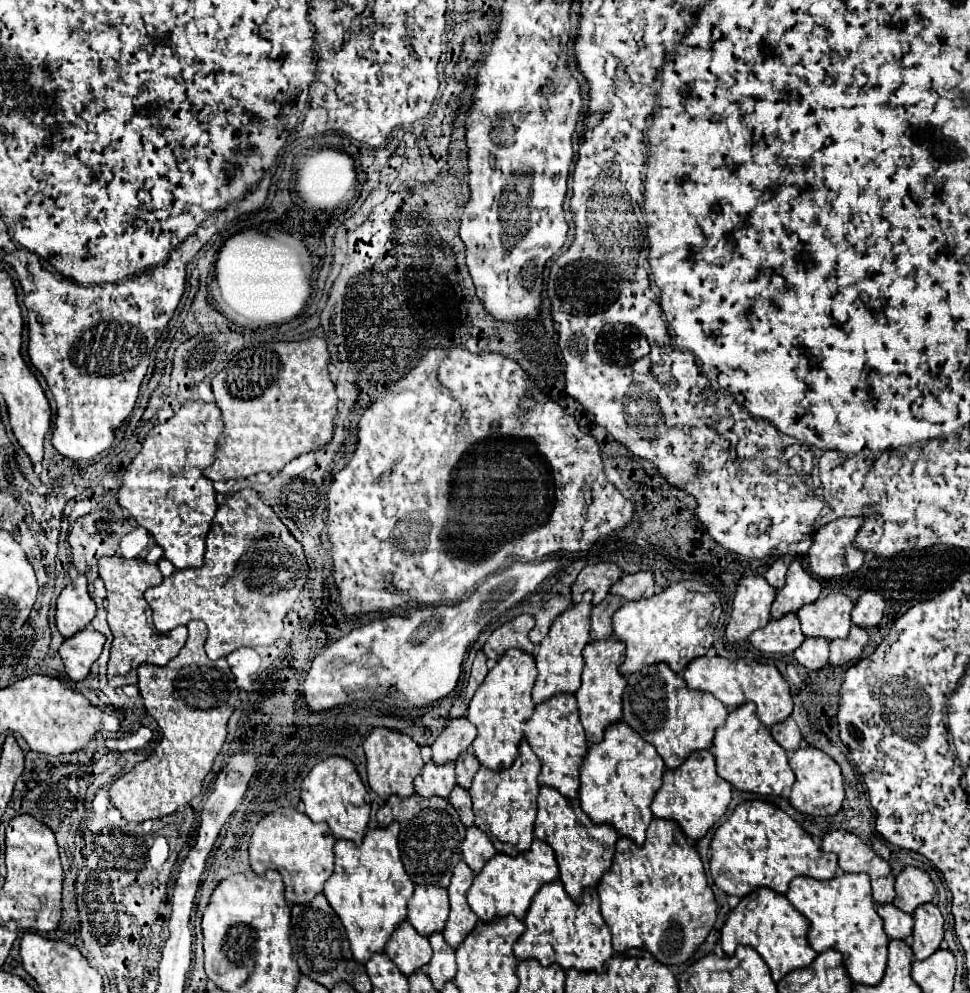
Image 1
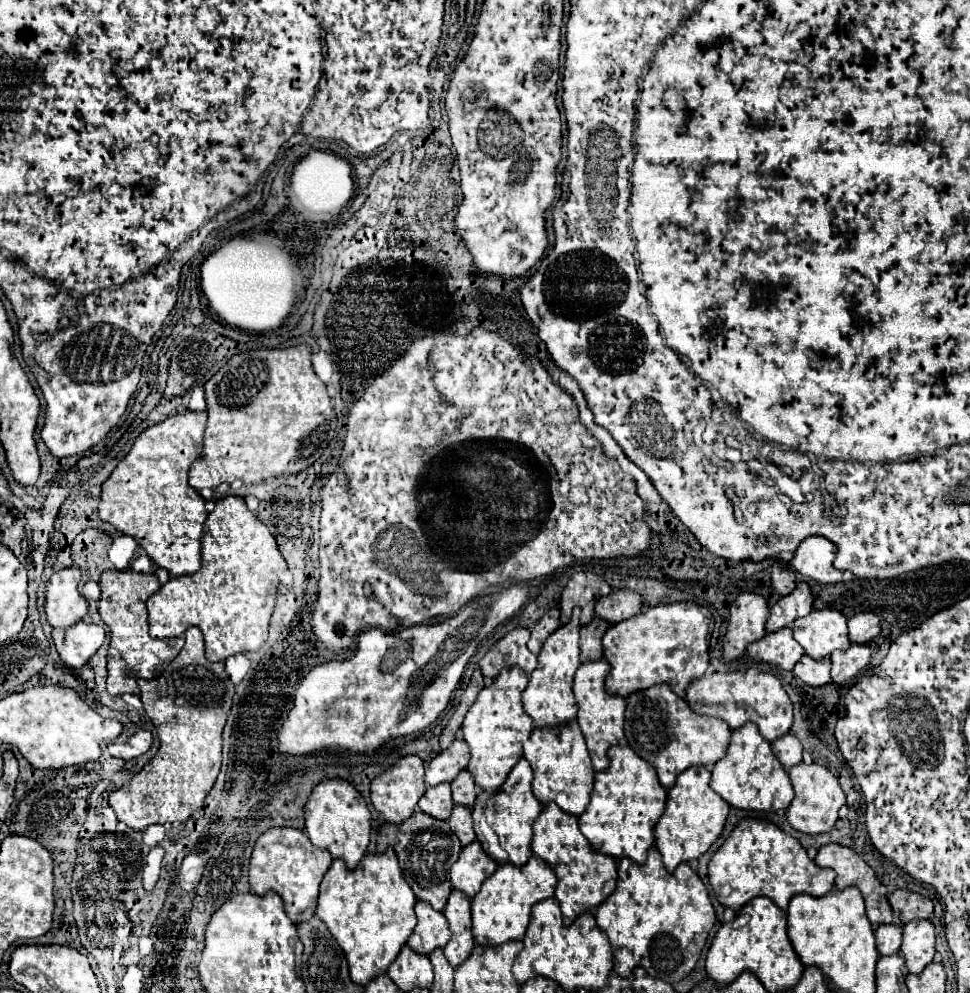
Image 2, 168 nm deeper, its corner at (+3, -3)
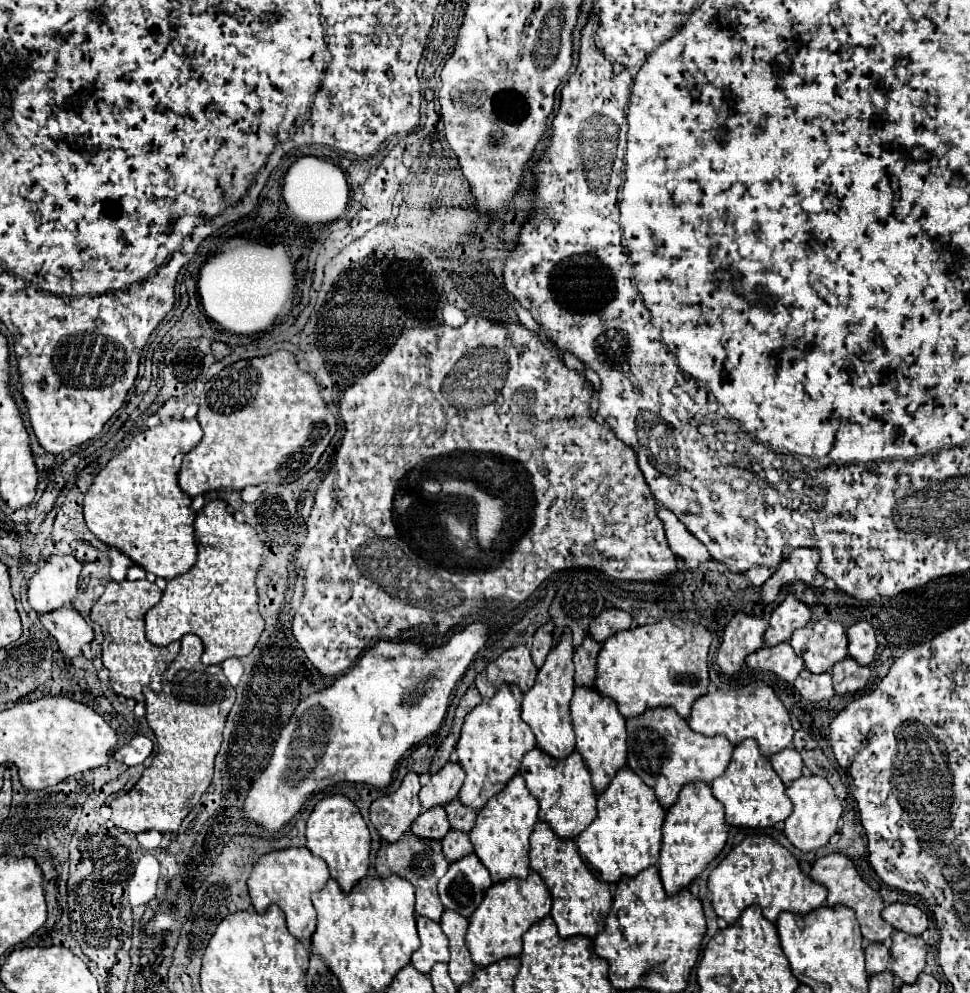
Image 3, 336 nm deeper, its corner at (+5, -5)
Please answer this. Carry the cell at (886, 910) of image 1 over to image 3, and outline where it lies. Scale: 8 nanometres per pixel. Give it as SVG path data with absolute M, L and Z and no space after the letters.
M870 943L866 949L866 973L878 975L882 971L886 971L890 965L890 951L886 945L882 943Z

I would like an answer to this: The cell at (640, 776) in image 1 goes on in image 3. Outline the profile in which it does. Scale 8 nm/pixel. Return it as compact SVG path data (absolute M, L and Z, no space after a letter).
M624 767L598 797L596 819L576 837L578 851L592 871L598 873L598 879L606 883L618 883L624 875L634 877L658 863L664 817L666 811L658 803L654 789L646 787L638 775Z

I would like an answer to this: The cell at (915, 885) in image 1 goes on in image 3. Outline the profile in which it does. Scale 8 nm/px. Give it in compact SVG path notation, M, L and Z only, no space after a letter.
M894 903L882 911L882 919L886 919L894 929L904 931L908 935L922 935L928 929L928 917L914 905Z

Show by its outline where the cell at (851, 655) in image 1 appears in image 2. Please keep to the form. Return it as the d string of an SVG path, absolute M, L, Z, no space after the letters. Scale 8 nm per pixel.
M852 643L846 651L832 653L830 659L832 659L832 681L844 685L850 679L858 677L860 671L870 663L870 647Z

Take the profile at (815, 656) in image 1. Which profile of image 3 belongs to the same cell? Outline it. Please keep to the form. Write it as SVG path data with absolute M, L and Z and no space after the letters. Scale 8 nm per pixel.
M802 671L794 683L794 689L808 701L818 703L824 699L834 697L834 687L832 687L832 677L830 673L826 675L814 675L810 671Z

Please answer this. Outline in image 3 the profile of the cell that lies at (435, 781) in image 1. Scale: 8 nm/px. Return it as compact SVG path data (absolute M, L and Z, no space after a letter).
M434 809L434 811L426 811L422 815L418 815L418 819L412 823L412 833L420 839L432 839L432 841L440 841L446 833L448 833L450 825L446 819L446 811L444 809Z

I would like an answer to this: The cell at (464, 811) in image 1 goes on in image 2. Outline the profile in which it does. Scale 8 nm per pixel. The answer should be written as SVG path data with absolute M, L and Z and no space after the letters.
M454 805L448 823L452 825L452 831L458 835L462 845L468 845L468 843L472 843L476 839L474 825L472 825L472 811L468 807Z

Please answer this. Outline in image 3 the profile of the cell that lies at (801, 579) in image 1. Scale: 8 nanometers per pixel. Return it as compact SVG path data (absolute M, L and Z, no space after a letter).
M788 595L774 611L770 617L770 629L764 633L764 643L768 647L774 647L782 641L788 641L792 633L800 627L806 627L810 621L810 609L800 603L796 597Z

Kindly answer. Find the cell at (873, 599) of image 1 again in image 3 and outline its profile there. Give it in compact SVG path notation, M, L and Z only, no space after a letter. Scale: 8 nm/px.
M866 621L854 623L848 631L848 655L858 661L858 665L870 665L874 661L874 653L878 647L874 627Z

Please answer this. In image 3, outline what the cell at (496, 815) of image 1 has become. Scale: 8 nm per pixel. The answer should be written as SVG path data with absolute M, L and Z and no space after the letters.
M516 775L504 791L494 795L490 803L478 813L474 829L468 833L474 845L474 853L482 861L482 865L490 871L494 883L502 883L508 879L526 879L530 875L528 867L528 851L530 851L530 833L534 823L538 821L538 801L528 793L522 775Z

